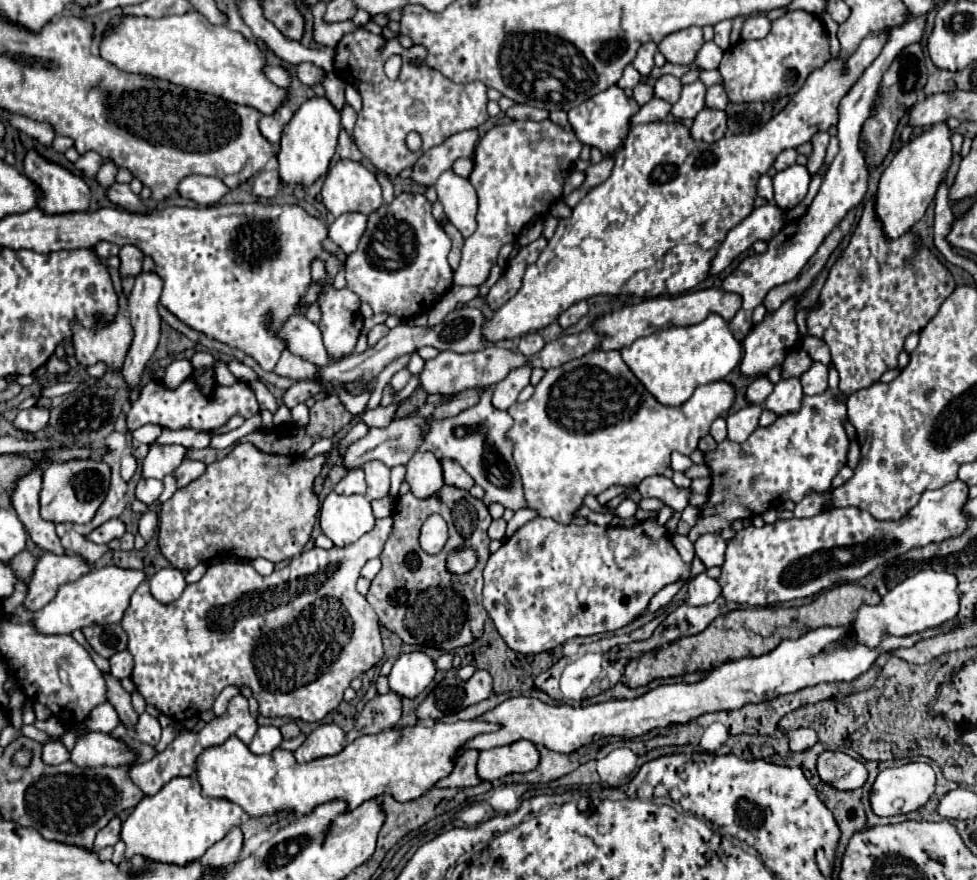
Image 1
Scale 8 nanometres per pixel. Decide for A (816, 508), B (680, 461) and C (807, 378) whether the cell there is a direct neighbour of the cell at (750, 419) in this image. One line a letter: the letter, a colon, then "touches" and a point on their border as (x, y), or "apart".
A: apart
B: apart
C: apart

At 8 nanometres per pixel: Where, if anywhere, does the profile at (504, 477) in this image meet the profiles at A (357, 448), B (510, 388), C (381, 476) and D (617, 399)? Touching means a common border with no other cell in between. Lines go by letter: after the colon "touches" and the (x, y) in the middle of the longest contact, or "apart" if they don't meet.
A: touches (423, 438)
B: touches (492, 402)
C: apart
D: touches (514, 458)

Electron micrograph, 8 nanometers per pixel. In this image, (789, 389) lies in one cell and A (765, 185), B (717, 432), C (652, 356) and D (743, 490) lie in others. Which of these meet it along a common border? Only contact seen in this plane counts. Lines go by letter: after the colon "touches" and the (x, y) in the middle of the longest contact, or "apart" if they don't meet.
A: apart
B: apart
C: apart
D: touches (793, 411)

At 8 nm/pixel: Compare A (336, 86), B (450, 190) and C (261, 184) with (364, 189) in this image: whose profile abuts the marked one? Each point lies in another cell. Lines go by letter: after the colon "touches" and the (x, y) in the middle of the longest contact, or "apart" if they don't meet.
A: apart
B: apart
C: apart

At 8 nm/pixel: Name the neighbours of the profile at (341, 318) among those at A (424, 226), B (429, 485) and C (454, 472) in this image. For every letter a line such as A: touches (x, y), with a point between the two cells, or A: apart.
A: touches (354, 293)
B: apart
C: apart

